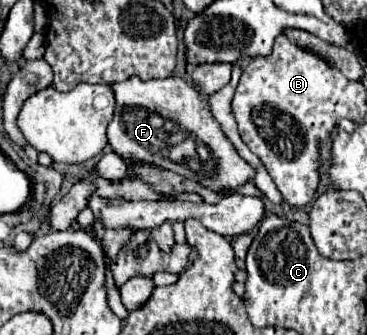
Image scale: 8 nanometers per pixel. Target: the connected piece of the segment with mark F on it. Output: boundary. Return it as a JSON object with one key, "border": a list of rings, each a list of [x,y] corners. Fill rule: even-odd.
{"border":[[[129,78],[127,82],[117,82],[111,88],[115,92],[117,106],[107,128],[107,138],[109,146],[119,156],[133,156],[153,162],[211,190],[235,188],[253,180],[255,170],[237,154],[233,144],[221,132],[219,122],[211,116],[207,100],[201,98],[189,82],[181,78],[147,82]],[[171,122],[179,126],[177,132],[171,132]],[[189,140],[193,140],[193,150],[189,148]],[[179,148],[183,154],[179,154]]]}

